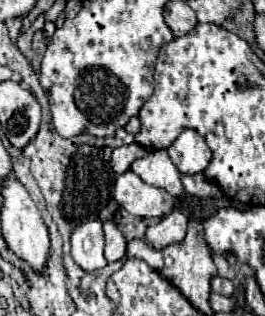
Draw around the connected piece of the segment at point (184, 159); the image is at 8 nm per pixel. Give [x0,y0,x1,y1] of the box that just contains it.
[169,130,211,174]

